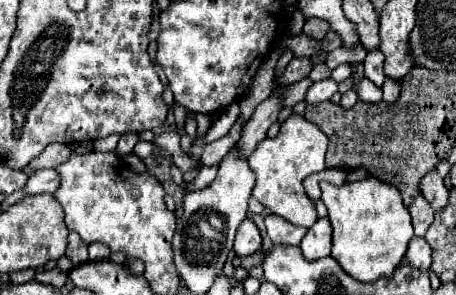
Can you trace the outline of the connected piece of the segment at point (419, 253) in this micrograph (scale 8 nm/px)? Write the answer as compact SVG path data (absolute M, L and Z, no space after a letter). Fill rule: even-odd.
M414 237L410 241L408 251L406 251L406 257L408 257L408 261L410 261L412 267L416 267L416 269L430 269L430 263L432 263L430 255L432 255L432 249L428 247L426 239Z

